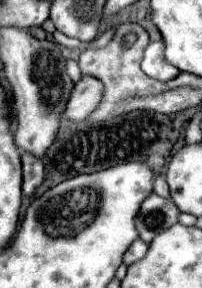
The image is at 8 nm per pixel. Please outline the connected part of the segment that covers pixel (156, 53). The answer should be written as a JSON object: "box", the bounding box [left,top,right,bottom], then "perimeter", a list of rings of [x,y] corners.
{"box":[142,42,180,80],"perimeter":[[[150,42],[148,48],[144,50],[144,60],[142,60],[142,70],[156,80],[172,80],[180,72],[164,62],[164,42]]]}

